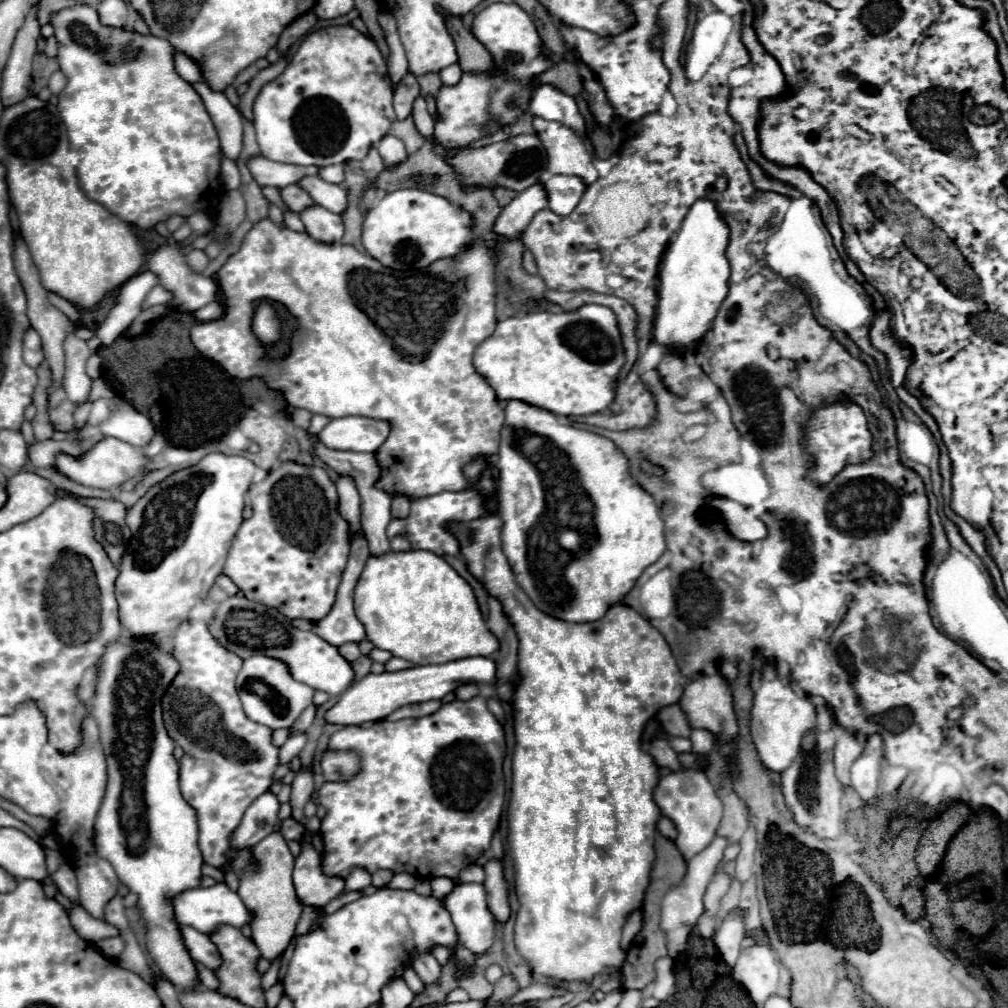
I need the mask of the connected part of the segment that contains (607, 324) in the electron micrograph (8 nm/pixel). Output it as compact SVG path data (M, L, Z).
M585 304L573 312L559 314L535 310L523 316L509 316L505 320L499 320L495 332L477 346L473 356L477 374L487 380L499 400L521 400L525 404L549 410L557 416L585 416L605 412L613 404L613 382L623 362L625 354L615 314L601 304Z

